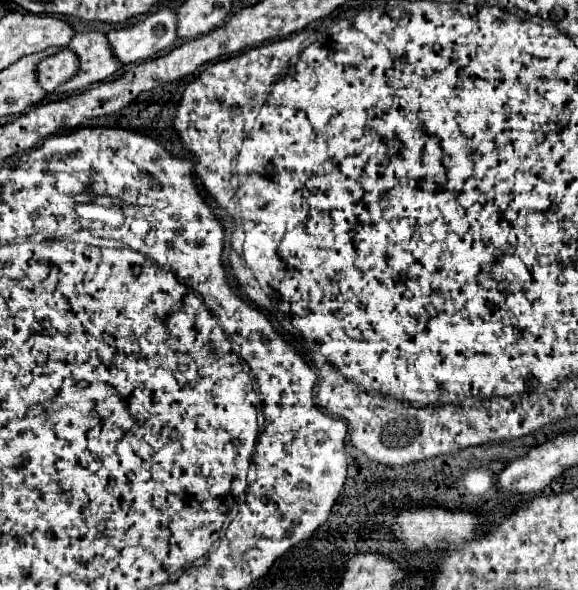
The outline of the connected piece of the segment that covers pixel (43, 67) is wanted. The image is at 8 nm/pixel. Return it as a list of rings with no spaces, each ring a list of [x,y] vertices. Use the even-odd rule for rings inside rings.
[[[62,50],[60,54],[54,54],[40,62],[38,78],[46,92],[54,92],[58,86],[74,78],[76,70],[80,70],[76,54],[72,54],[72,50]]]

